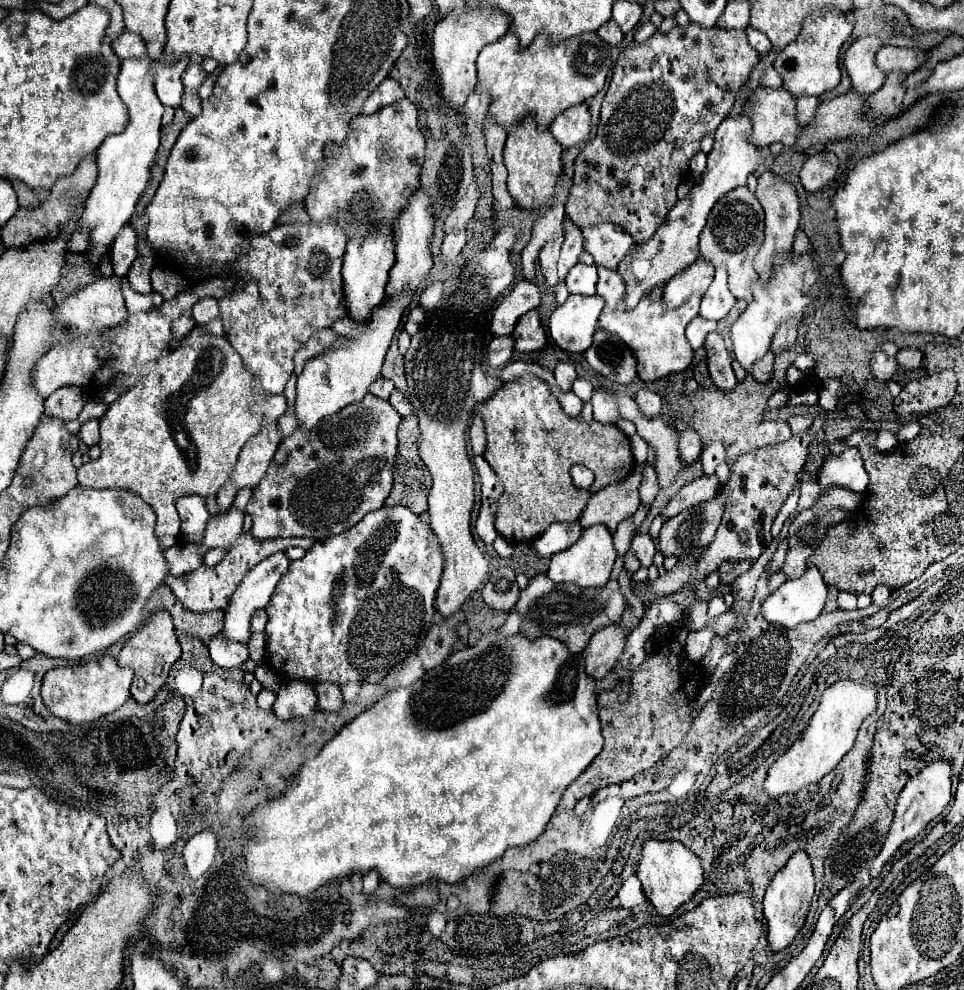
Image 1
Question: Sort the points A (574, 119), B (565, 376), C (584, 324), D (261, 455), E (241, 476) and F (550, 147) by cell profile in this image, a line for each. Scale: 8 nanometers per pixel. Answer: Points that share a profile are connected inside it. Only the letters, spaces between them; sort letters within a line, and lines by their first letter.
A
B
C
D E
F

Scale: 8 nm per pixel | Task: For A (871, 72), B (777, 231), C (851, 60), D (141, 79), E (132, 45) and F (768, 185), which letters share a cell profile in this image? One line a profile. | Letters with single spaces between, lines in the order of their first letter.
A C
B F
D
E

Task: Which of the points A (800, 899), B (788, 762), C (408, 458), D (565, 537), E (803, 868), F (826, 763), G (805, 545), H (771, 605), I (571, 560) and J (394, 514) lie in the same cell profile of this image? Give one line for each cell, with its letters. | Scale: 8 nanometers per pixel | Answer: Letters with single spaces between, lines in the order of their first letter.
A E
B F
C
D
G
H
I
J

